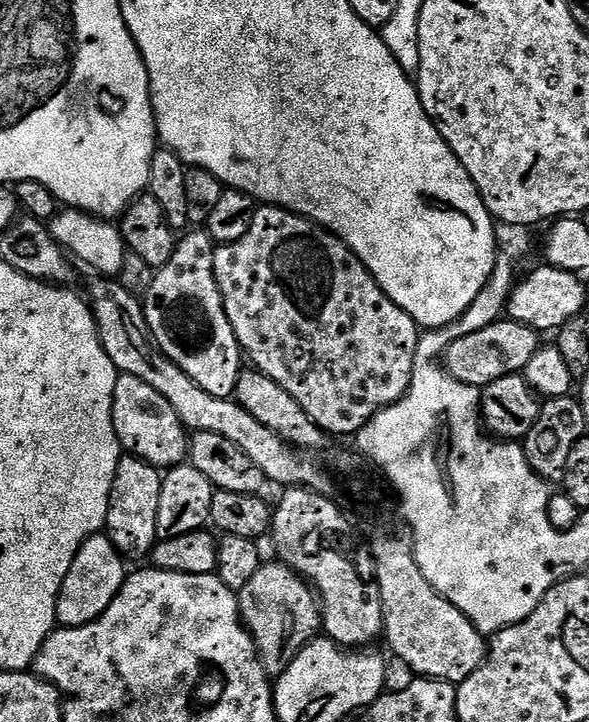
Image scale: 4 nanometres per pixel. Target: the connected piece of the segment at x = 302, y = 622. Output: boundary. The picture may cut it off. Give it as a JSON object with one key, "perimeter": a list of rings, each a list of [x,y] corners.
{"perimeter":[[[283,562],[261,563],[260,568],[238,589],[240,617],[256,644],[262,666],[269,677],[279,678],[290,662],[322,632],[320,601],[309,581]]]}

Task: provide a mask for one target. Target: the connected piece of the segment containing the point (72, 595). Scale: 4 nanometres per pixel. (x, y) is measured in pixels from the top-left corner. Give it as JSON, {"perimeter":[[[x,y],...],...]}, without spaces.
{"perimeter":[[[89,536],[87,542],[78,550],[74,566],[70,566],[70,574],[66,574],[66,582],[62,582],[56,607],[57,621],[66,628],[81,628],[83,624],[94,622],[100,617],[122,590],[126,579],[124,564],[126,565],[125,557],[112,545],[109,536]]]}

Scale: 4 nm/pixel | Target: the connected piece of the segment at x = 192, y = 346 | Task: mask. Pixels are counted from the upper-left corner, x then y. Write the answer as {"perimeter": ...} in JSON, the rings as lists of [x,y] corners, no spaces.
{"perimeter":[[[192,230],[184,235],[177,239],[170,262],[158,269],[150,290],[142,297],[148,329],[160,351],[173,360],[187,376],[194,378],[194,382],[202,386],[206,394],[214,394],[214,398],[232,398],[236,395],[236,383],[242,371],[242,349],[230,326],[230,318],[226,318],[226,306],[218,290],[214,274],[214,241],[204,230]]]}

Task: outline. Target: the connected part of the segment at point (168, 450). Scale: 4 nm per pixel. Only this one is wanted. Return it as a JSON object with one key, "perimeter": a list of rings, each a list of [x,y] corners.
{"perimeter":[[[117,375],[112,417],[116,437],[127,455],[147,460],[161,470],[185,463],[190,436],[178,418],[178,410],[174,410],[174,406],[170,406],[170,402],[162,398],[154,386],[142,382],[142,378]]]}

